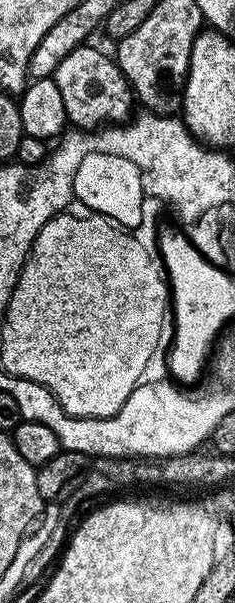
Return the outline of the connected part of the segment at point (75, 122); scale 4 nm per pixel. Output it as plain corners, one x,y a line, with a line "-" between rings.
84,43
69,51
69,55
61,59
54,75
57,87
61,91
61,100
65,103
68,122
74,128
84,131
94,131
108,123
126,122
133,113
130,83
114,60
93,46
94,44

